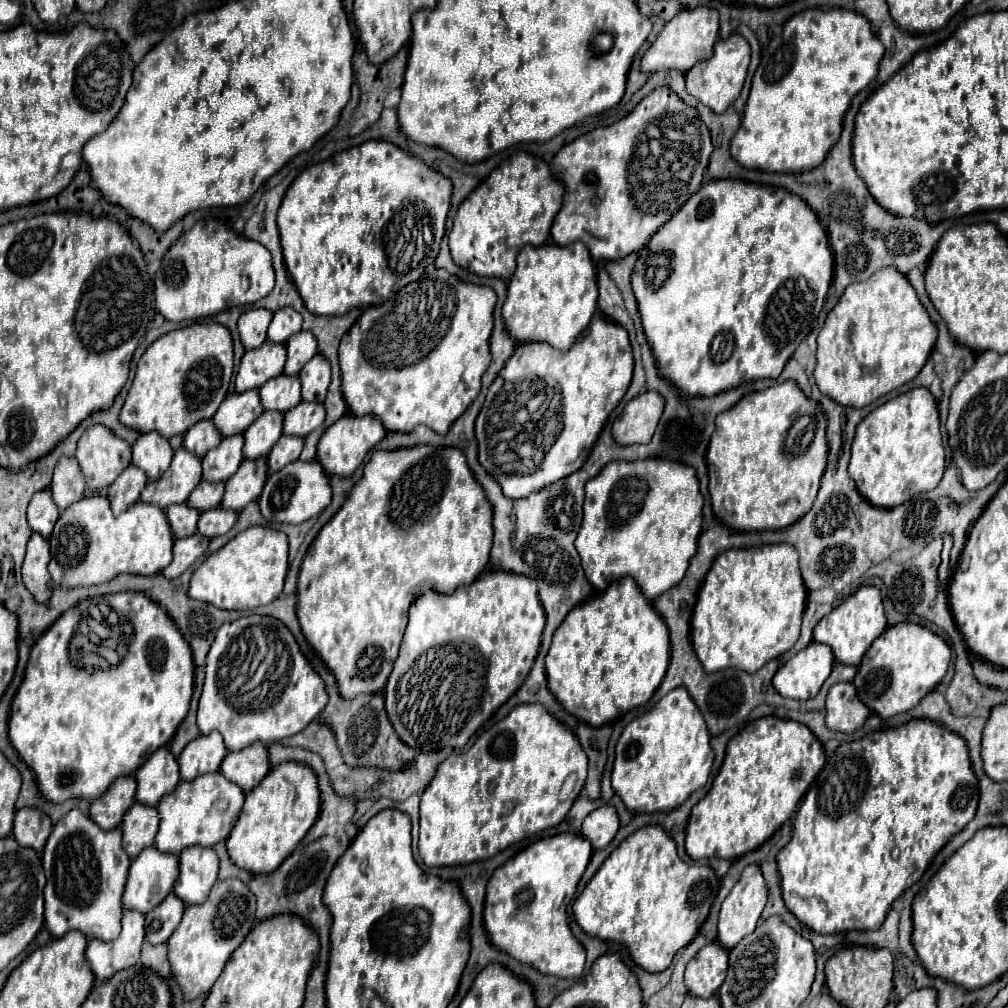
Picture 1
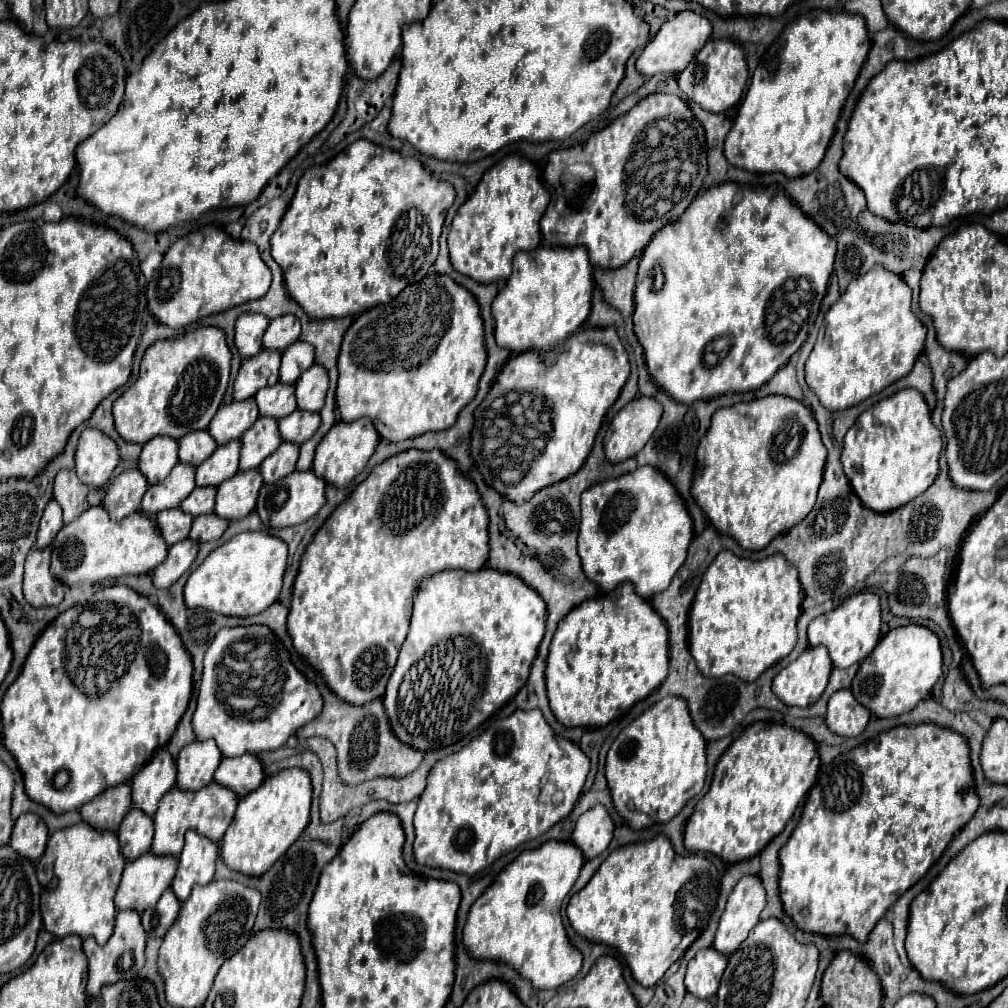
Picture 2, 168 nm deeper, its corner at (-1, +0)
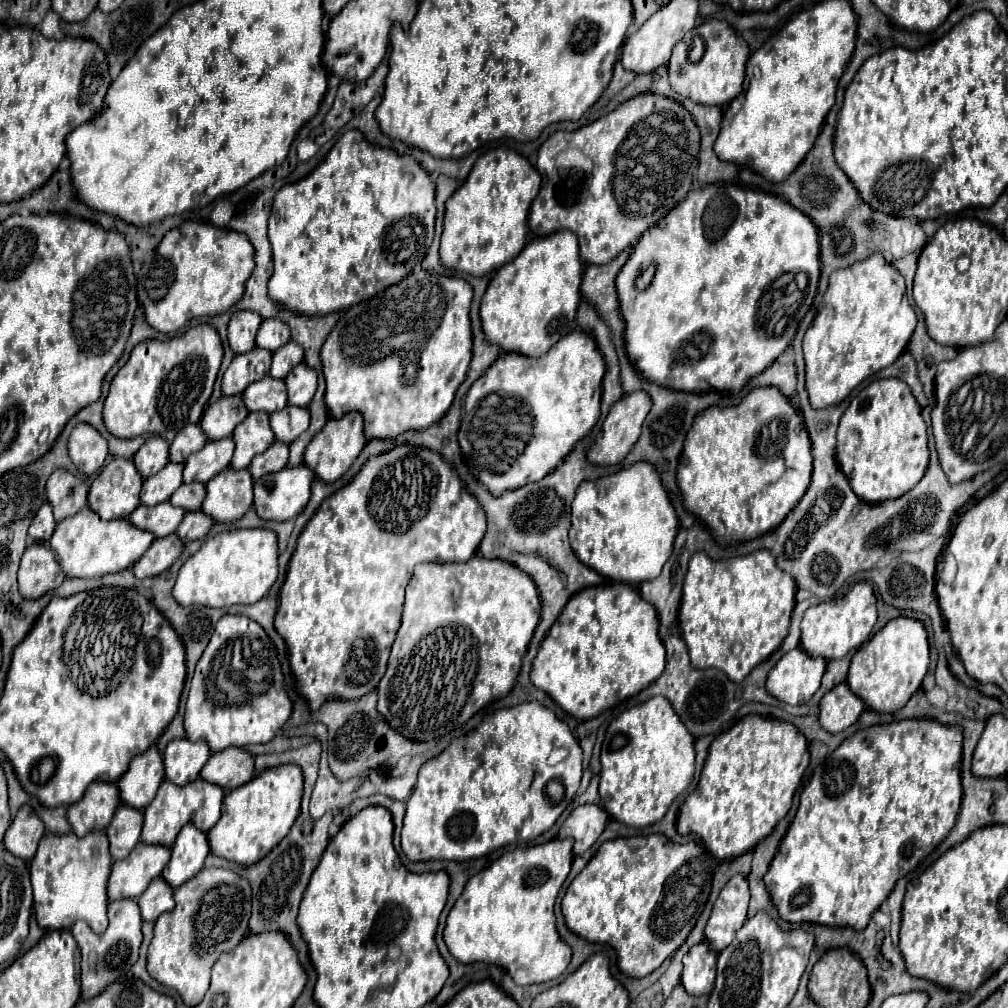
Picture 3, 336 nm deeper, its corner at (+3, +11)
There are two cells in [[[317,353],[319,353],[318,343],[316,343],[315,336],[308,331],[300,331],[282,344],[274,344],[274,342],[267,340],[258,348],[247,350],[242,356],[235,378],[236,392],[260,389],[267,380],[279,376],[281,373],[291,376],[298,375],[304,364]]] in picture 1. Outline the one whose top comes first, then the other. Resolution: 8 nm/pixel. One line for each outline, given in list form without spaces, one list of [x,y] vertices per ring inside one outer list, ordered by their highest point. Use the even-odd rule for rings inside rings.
[[[300,331],[289,337],[286,348],[287,361],[284,364],[284,373],[291,376],[298,375],[304,364],[319,353],[315,336],[308,331]]]
[[[267,340],[258,348],[247,350],[236,373],[236,392],[260,389],[267,380],[284,373],[286,361],[286,343],[274,344]]]

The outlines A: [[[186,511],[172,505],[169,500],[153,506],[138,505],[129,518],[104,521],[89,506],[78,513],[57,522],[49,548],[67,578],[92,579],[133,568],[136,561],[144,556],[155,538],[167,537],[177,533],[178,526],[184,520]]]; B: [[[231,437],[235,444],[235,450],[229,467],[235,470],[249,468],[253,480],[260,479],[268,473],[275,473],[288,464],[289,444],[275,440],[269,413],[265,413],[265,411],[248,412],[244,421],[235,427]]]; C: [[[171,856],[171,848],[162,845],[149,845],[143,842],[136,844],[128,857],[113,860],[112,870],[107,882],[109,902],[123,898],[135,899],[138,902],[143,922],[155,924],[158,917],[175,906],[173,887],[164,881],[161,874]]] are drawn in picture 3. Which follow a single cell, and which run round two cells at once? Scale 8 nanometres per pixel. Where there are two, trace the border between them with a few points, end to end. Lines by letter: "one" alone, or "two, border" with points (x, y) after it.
A: two, border (129, 518), (135, 526), (148, 530), (154, 538)
B: two, border (275, 440), (248, 465), (249, 467)
C: two, border (160, 876), (156, 876), (137, 899)

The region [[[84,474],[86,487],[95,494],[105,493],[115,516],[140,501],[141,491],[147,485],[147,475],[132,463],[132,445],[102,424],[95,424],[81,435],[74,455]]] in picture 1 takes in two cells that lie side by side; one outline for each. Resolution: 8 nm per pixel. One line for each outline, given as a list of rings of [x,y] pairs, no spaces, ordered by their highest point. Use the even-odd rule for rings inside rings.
[[[95,424],[87,428],[79,438],[74,458],[79,461],[86,487],[94,491],[95,494],[103,494],[132,464],[132,445],[102,424]]]
[[[133,463],[118,476],[105,492],[105,497],[108,498],[111,511],[115,516],[119,516],[131,505],[140,501],[141,491],[147,485],[147,481],[146,473],[133,466]]]

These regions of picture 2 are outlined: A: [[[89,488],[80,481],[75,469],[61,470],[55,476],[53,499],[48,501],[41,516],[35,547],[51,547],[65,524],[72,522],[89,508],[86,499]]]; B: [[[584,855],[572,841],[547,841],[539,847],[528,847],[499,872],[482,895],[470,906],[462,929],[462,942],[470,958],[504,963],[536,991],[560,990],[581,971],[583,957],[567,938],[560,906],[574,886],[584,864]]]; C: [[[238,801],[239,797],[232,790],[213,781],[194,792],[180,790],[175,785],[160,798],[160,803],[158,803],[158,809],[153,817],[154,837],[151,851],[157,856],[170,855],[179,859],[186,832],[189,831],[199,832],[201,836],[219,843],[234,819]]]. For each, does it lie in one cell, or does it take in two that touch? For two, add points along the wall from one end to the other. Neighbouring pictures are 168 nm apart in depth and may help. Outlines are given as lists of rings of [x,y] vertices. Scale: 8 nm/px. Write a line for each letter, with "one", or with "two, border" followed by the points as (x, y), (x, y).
A: two, border (53, 498), (60, 507), (62, 520), (65, 523)
B: one
C: one

